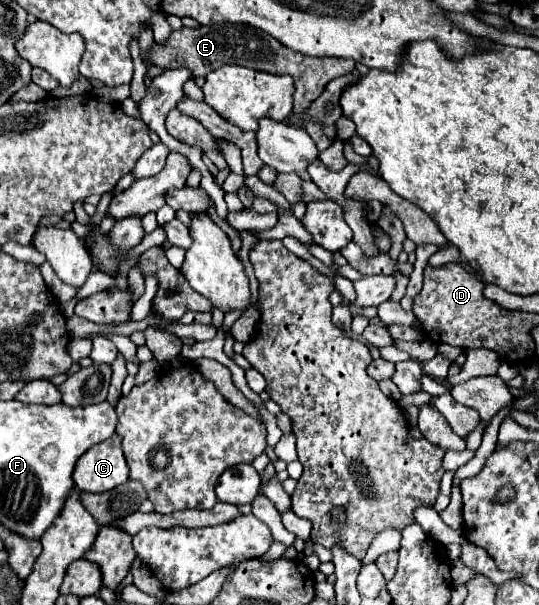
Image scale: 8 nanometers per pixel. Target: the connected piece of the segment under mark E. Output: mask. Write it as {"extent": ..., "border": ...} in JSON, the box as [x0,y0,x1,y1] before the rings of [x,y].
{"extent":[147,23,355,115],"border":[[[239,23],[181,27],[177,31],[171,31],[171,35],[165,43],[153,43],[151,49],[147,51],[147,59],[151,61],[151,65],[157,65],[161,71],[187,67],[193,73],[193,77],[207,77],[211,71],[219,69],[221,65],[229,65],[229,63],[251,67],[257,71],[275,73],[275,75],[291,75],[293,83],[295,83],[293,113],[297,113],[297,115],[305,113],[309,103],[321,95],[323,87],[331,79],[347,75],[355,67],[355,61],[351,61],[351,59],[305,57],[297,51],[291,51],[289,47],[285,47],[283,43],[273,39],[269,33],[259,31],[251,25],[239,25]]]}

